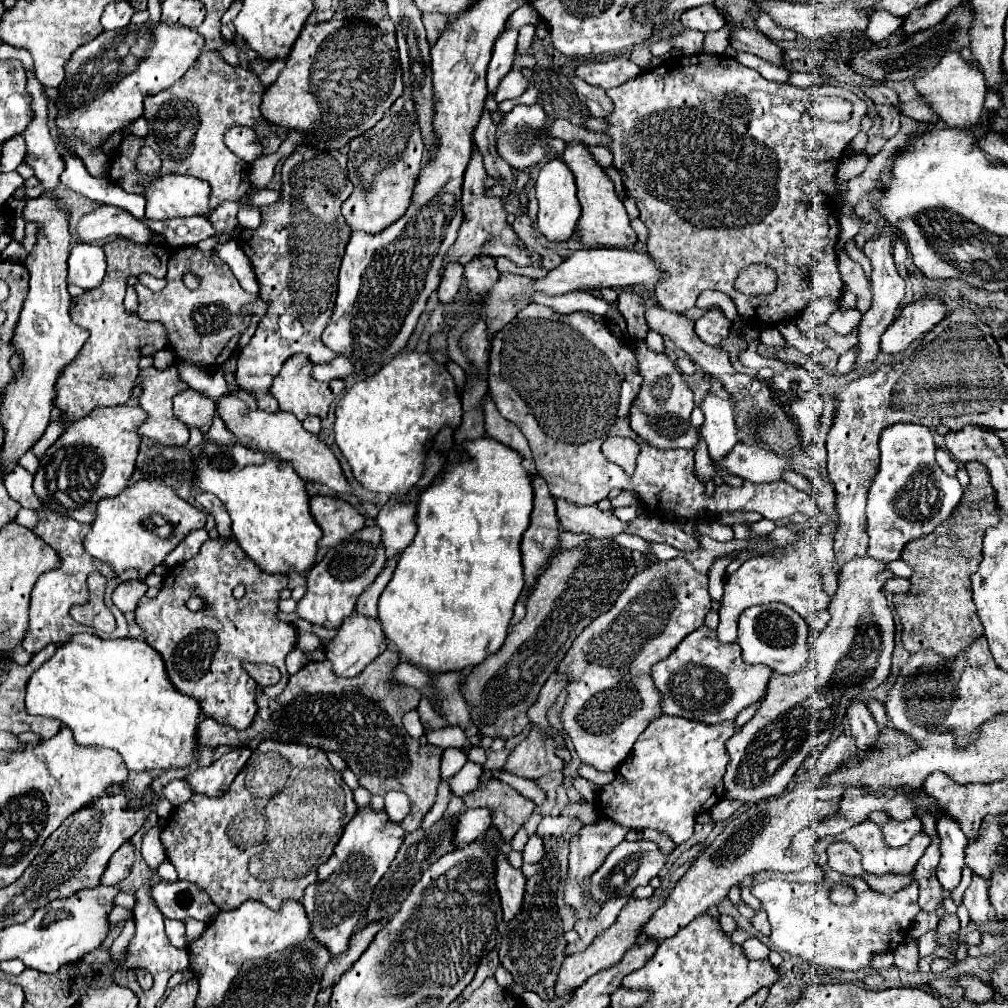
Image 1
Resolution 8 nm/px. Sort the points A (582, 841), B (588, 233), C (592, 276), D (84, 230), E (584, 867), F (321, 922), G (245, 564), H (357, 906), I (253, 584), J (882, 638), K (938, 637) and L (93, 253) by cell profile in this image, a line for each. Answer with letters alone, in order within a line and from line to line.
A E
B
C
D
F H
G I
J
K
L

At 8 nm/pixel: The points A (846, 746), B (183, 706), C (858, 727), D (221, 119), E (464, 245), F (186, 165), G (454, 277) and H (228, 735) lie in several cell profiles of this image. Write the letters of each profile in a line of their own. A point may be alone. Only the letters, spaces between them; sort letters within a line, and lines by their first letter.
A
B
C
D F
E
G
H

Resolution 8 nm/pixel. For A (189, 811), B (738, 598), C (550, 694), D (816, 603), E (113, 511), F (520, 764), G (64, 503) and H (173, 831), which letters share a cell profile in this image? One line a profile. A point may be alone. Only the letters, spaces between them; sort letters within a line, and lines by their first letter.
A H
B D
C F
E
G

